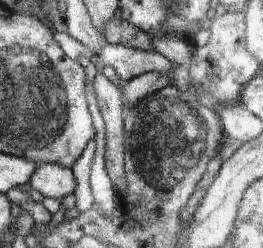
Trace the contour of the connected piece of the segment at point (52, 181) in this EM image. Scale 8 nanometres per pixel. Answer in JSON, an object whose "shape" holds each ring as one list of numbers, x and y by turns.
{"shape":[[55,163,41,165,31,183,45,197,58,198,61,201,73,194,79,186,74,169]]}

